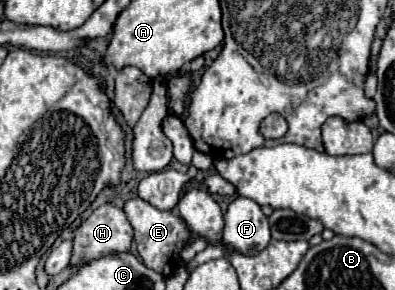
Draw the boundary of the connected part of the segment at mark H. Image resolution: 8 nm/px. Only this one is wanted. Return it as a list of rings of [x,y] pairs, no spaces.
[[[102,204],[96,208],[76,230],[72,268],[106,256],[128,252],[132,244],[132,226],[126,220],[122,208],[114,204]]]

